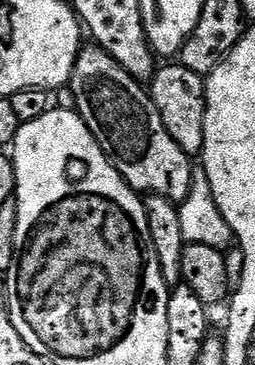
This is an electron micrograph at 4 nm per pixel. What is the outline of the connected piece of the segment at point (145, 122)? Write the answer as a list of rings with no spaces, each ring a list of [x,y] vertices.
[[[96,45],[82,46],[67,85],[75,95],[77,114],[87,125],[87,129],[91,129],[95,141],[114,169],[125,178],[129,187],[138,193],[165,195],[178,205],[187,197],[187,193],[191,193],[195,178],[193,167],[189,164],[192,163],[191,156],[183,153],[183,149],[179,149],[179,145],[171,141],[163,125],[163,117],[159,117],[159,109],[155,109],[148,90],[138,80],[133,79],[131,73],[127,73],[127,69],[123,69],[123,65],[115,61],[115,57],[111,57]]]

